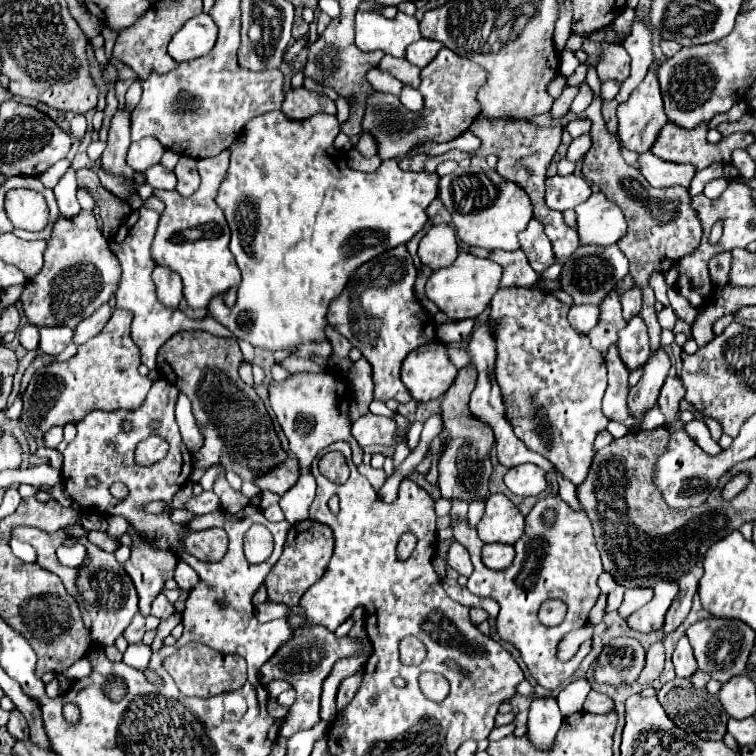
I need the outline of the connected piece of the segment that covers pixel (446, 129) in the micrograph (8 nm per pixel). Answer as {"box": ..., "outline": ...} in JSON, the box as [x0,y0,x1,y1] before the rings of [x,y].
{"box":[362,48,488,160],"outline":[[[442,48],[438,56],[422,70],[422,84],[420,92],[424,96],[424,114],[416,116],[408,112],[400,100],[392,94],[382,94],[376,92],[366,100],[366,114],[362,120],[364,132],[370,132],[380,148],[378,156],[382,160],[386,158],[402,158],[408,152],[412,152],[414,146],[422,144],[424,140],[434,140],[434,142],[450,142],[462,132],[470,128],[470,124],[476,120],[480,114],[480,102],[476,98],[478,90],[484,86],[488,72],[480,68],[480,64],[462,58],[454,54],[448,48]]]}

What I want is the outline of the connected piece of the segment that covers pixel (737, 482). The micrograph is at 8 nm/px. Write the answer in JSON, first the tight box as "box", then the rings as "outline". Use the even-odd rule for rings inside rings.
{"box":[722,474,748,500],"outline":[[[738,474],[736,478],[732,478],[726,486],[724,486],[724,490],[722,490],[722,496],[726,498],[726,500],[730,500],[730,498],[734,498],[740,490],[744,490],[746,488],[746,484],[748,484],[748,476],[746,474]]]}

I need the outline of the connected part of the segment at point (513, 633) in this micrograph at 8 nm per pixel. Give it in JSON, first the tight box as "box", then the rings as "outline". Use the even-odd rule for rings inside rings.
{"box":[450,496,604,690],"outline":[[[548,496],[538,500],[530,510],[530,514],[526,516],[526,530],[524,530],[526,538],[520,538],[516,542],[516,558],[512,566],[500,572],[490,570],[482,564],[480,550],[484,542],[478,538],[476,530],[468,526],[466,512],[468,512],[468,504],[460,500],[452,502],[450,514],[452,518],[460,520],[458,528],[454,528],[454,538],[470,552],[474,564],[474,572],[468,578],[468,590],[476,596],[488,596],[500,604],[500,614],[496,618],[496,632],[500,640],[510,642],[514,648],[518,648],[524,664],[528,666],[530,674],[536,678],[540,686],[544,686],[546,690],[556,690],[558,686],[566,684],[566,680],[576,672],[584,656],[590,652],[590,648],[582,646],[580,652],[576,652],[570,660],[562,662],[556,656],[558,644],[570,630],[576,630],[588,622],[588,612],[592,610],[592,606],[600,596],[600,588],[596,586],[596,580],[604,572],[604,568],[600,562],[600,552],[594,542],[592,524],[586,512],[574,512],[558,496]],[[546,508],[558,508],[558,520],[552,528],[542,524],[542,512]],[[550,598],[564,600],[564,604],[568,606],[564,622],[554,628],[546,628],[538,620],[538,610],[542,602]]]}

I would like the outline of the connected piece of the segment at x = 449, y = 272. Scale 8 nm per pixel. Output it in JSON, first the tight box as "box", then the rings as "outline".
{"box":[426,252,502,320],"outline":[[[460,252],[452,266],[440,268],[428,278],[426,296],[440,308],[440,312],[444,312],[452,320],[476,318],[478,314],[482,314],[482,310],[490,304],[492,296],[496,294],[500,278],[502,268],[496,262],[472,256],[470,252]]]}

